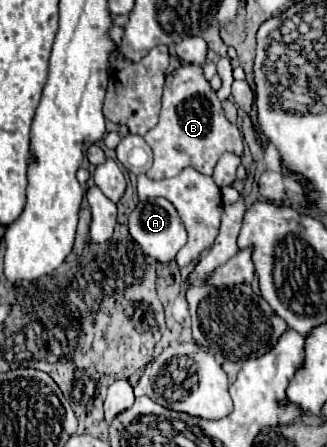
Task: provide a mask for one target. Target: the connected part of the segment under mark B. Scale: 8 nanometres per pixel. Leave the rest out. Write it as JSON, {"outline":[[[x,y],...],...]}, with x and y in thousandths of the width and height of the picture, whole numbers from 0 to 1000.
{"outline":[[[557,141],[508,172],[489,271],[440,302],[440,315],[471,342],[471,369],[446,387],[459,400],[538,396],[575,369],[624,391],[648,391],[679,342],[716,342],[728,351],[746,342],[746,311],[728,280],[685,262],[673,221],[630,181],[618,150],[587,141]]]}

